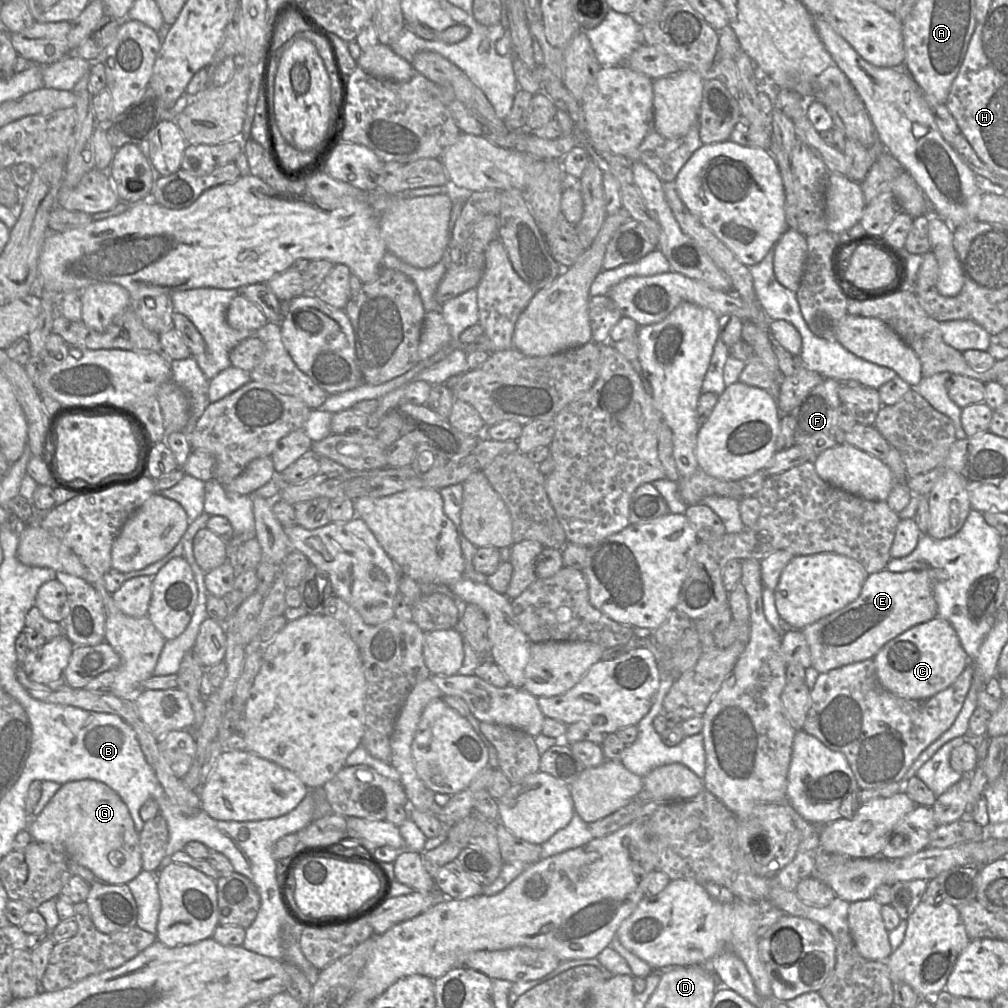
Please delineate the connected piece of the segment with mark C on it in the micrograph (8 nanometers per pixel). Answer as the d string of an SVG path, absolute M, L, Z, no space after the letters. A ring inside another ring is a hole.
M936 617L888 641L873 658L881 685L906 699L926 699L950 686L970 659L949 621Z

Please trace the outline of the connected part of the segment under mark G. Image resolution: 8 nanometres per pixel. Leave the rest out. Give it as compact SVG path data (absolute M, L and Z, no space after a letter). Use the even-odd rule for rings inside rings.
M84 779L61 785L42 812L31 818L27 830L32 841L49 844L54 850L66 854L77 864L89 869L97 880L106 884L126 884L142 871L139 833L128 807L112 788L102 782Z

